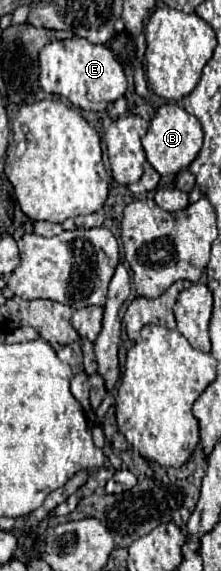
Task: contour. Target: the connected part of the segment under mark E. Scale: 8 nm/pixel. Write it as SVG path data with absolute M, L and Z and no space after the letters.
M86 38L54 40L40 52L40 86L48 94L64 96L72 106L80 110L100 112L110 102L116 102L126 92L126 76L112 50L106 46L90 44Z

